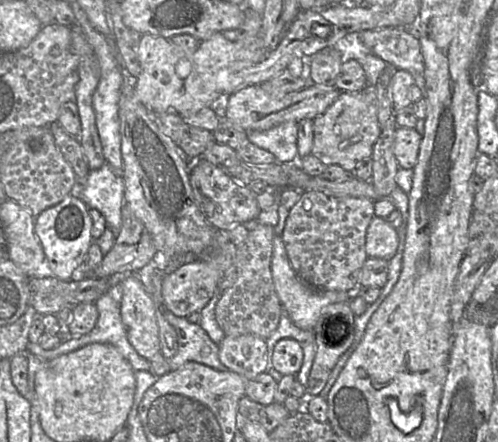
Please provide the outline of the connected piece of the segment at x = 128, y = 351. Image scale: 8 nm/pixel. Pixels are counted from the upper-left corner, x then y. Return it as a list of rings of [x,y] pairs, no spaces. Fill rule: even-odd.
[[[120,283],[120,292],[118,292],[119,286],[112,286],[108,293],[102,295],[96,302],[96,307],[99,312],[98,321],[91,332],[88,334],[82,335],[80,337],[74,337],[68,341],[62,341],[62,343],[54,349],[45,350],[40,347],[39,344],[28,342],[26,347],[26,352],[28,354],[33,354],[40,358],[43,361],[50,361],[58,356],[68,354],[75,350],[78,350],[88,344],[92,343],[105,343],[111,344],[117,348],[117,350],[122,354],[122,356],[130,363],[134,371],[150,371],[151,364],[150,361],[140,356],[131,343],[128,340],[127,332],[122,322],[121,317],[121,283]]]

